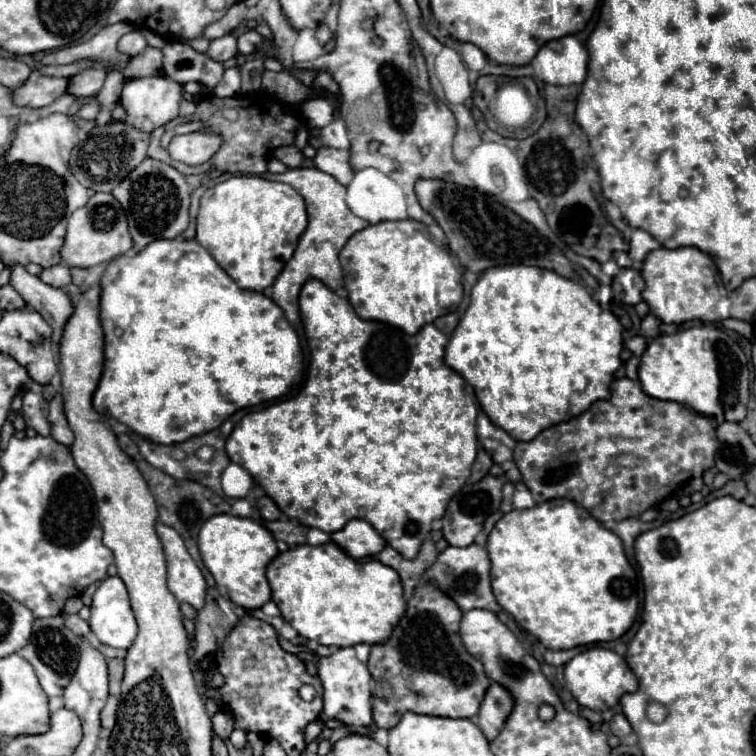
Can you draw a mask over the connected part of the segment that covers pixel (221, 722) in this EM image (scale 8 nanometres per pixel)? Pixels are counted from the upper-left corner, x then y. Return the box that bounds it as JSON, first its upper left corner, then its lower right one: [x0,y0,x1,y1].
[213,710,235,738]

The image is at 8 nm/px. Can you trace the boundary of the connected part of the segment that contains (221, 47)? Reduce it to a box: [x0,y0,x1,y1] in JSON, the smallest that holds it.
[207,34,237,62]

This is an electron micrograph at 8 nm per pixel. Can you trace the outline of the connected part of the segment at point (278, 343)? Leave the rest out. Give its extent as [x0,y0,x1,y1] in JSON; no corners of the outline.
[93,240,301,446]

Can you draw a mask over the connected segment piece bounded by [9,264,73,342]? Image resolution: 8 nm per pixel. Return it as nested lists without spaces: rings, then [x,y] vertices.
[[[9,264],[9,270],[11,270],[9,286],[13,286],[31,308],[41,312],[41,316],[49,320],[53,328],[53,340],[59,342],[63,326],[73,312],[71,298],[61,288],[53,288],[41,282],[39,276],[29,274],[21,264]]]

